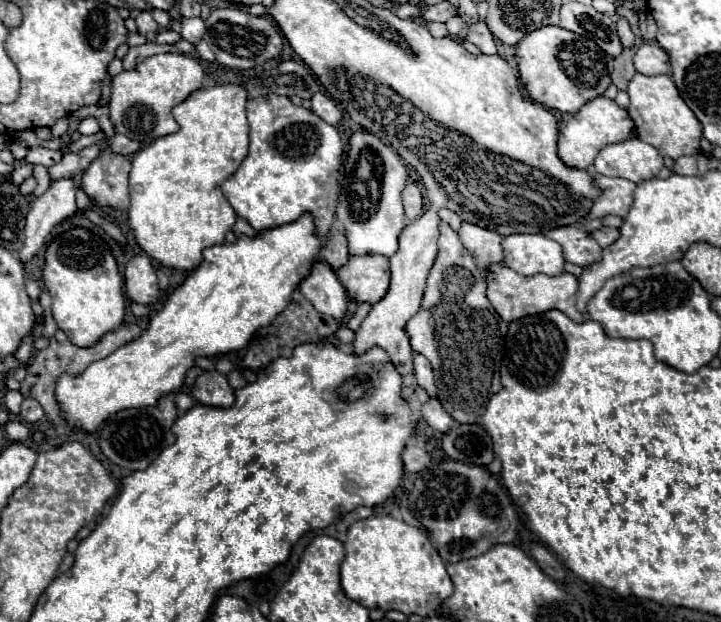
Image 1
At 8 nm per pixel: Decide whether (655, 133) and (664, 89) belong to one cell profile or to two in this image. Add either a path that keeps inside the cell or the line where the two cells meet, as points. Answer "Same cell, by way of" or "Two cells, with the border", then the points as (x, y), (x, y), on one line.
Same cell, by way of (660, 111)

